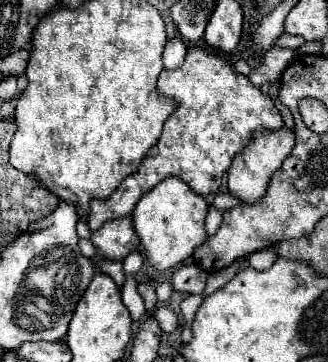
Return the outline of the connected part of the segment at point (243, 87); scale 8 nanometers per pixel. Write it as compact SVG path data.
M189 48L183 66L161 72L157 86L161 94L175 98L179 106L167 118L159 142L141 162L139 170L125 178L107 200L91 202L87 222L91 230L99 230L105 222L131 214L135 202L169 176L177 176L201 196L217 194L233 156L249 144L251 134L255 130L277 130L283 126L273 100L261 88L253 86L247 76L237 74L233 64L219 52L207 48Z

